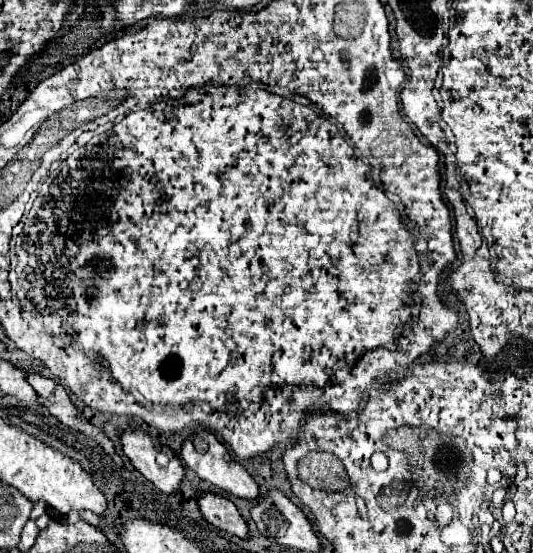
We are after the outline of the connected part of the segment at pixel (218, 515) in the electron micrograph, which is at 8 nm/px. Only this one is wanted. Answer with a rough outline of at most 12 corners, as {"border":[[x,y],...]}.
{"border":[[201,493],[199,511],[221,531],[247,537],[247,523],[223,495]]}

